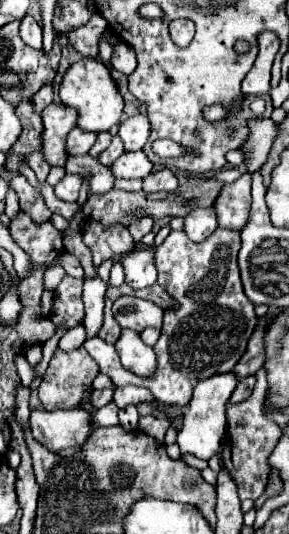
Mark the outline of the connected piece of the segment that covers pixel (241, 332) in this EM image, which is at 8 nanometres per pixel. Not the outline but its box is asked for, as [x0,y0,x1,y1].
[83,228,257,406]

